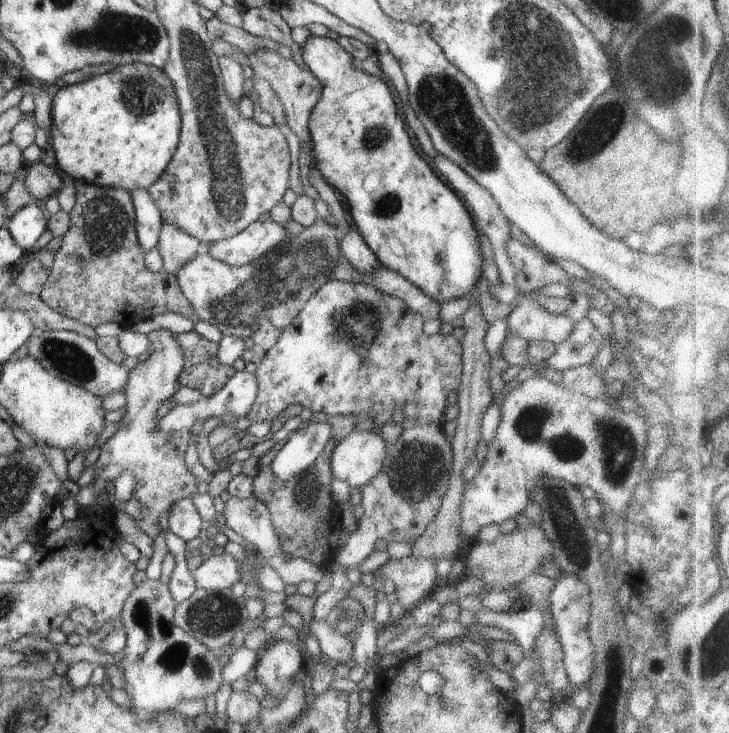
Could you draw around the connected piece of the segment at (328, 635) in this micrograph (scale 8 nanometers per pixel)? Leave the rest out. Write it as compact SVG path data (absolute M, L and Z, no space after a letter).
M316 619L308 622L310 634L320 643L322 654L331 655L339 661L350 663L352 659L352 638L340 635L327 621Z

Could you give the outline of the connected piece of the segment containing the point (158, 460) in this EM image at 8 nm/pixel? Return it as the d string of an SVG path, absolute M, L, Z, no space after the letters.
M156 330L148 334L154 347L150 358L140 362L129 372L126 394L127 413L124 424L100 447L100 457L93 465L96 471L95 482L91 485L103 492L106 481L113 482L123 471L131 471L136 476L138 485L134 492L134 502L130 510L140 528L150 540L160 533L160 525L171 506L181 499L198 494L195 476L188 471L185 454L191 438L189 430L164 433L159 430L158 409L181 388L180 372L183 372L185 357L175 334L170 330Z

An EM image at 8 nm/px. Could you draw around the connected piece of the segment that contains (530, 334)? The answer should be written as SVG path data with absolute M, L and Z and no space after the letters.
M527 295L516 304L516 308L507 316L506 320L509 327L507 336L517 335L528 341L547 341L556 345L562 343L572 335L578 322L565 315L547 313L547 311L540 306L540 302L537 302L535 298Z

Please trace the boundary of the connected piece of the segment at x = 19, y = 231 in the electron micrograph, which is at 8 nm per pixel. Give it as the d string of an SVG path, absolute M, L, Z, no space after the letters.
M32 204L12 215L7 220L5 228L10 232L16 245L26 252L47 231L47 220L44 212L36 204Z

